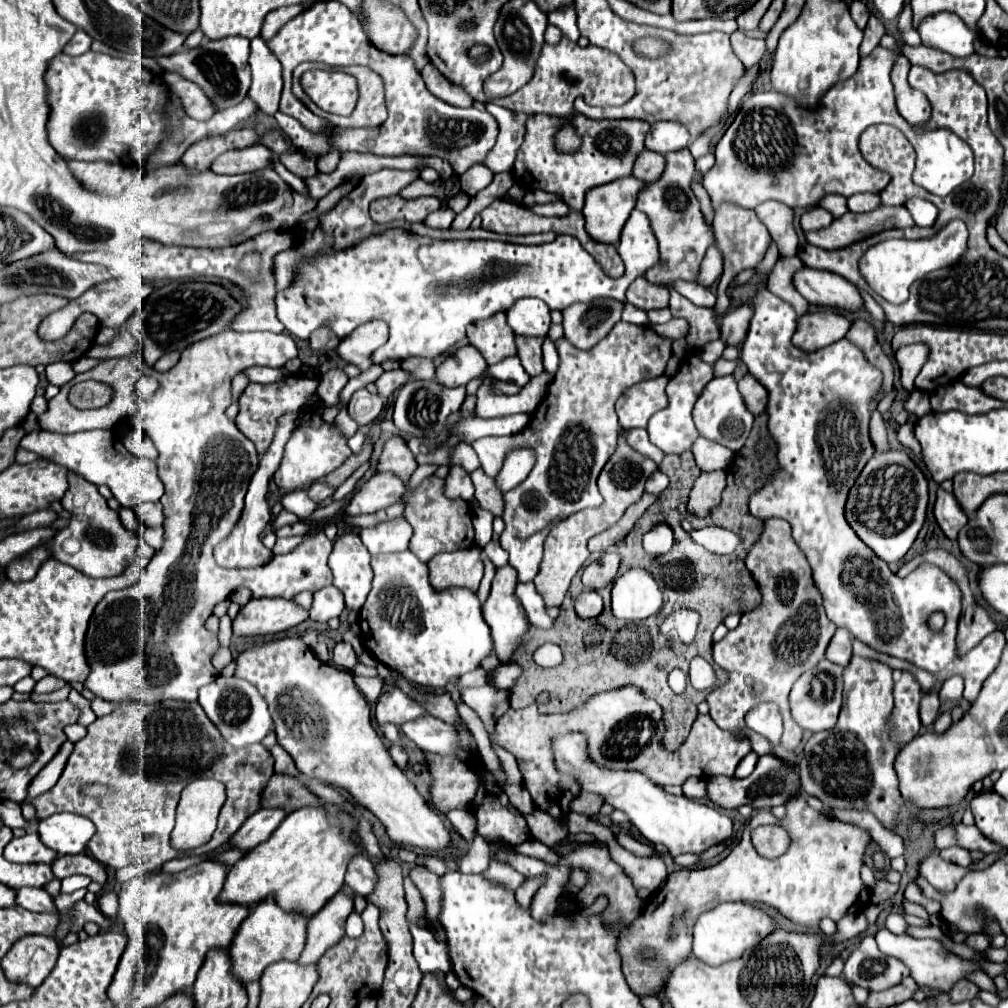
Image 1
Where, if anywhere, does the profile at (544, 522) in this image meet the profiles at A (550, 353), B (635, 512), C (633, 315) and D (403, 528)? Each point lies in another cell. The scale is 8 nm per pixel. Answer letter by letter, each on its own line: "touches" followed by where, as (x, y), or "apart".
A: touches (558, 356)
B: apart
C: touches (634, 323)
D: apart

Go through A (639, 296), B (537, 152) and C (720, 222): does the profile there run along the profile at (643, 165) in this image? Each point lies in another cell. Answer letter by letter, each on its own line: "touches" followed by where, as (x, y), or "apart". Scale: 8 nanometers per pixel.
A: apart
B: touches (634, 161)
C: apart

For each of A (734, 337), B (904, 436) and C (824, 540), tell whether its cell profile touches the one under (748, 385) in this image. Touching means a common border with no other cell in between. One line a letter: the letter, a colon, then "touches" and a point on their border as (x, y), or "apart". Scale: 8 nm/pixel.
A: apart
B: apart
C: touches (763, 387)

